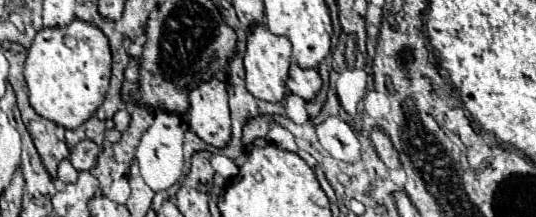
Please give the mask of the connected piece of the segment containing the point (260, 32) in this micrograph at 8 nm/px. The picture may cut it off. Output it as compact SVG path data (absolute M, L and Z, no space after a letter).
M262 24L254 26L248 32L248 46L244 56L246 68L246 90L264 102L280 102L286 96L286 80L288 68L292 64L292 44L286 36L276 36Z

